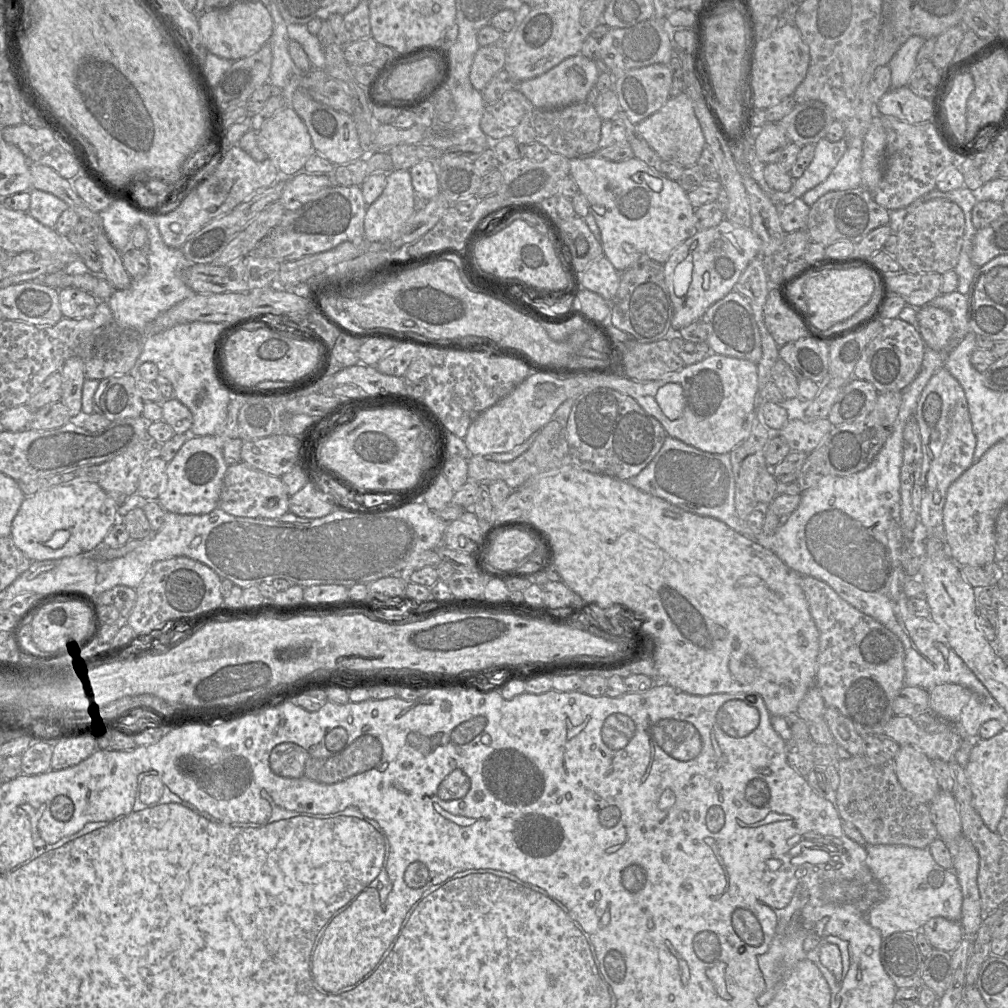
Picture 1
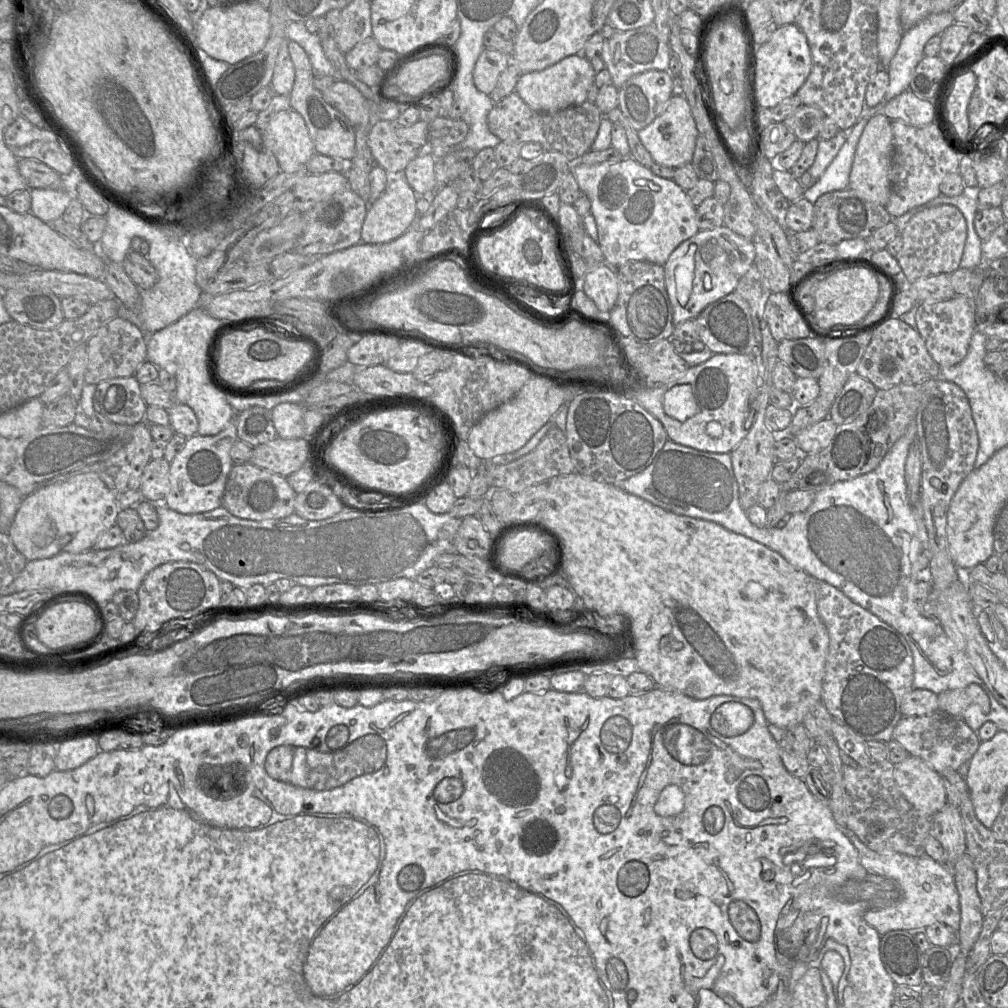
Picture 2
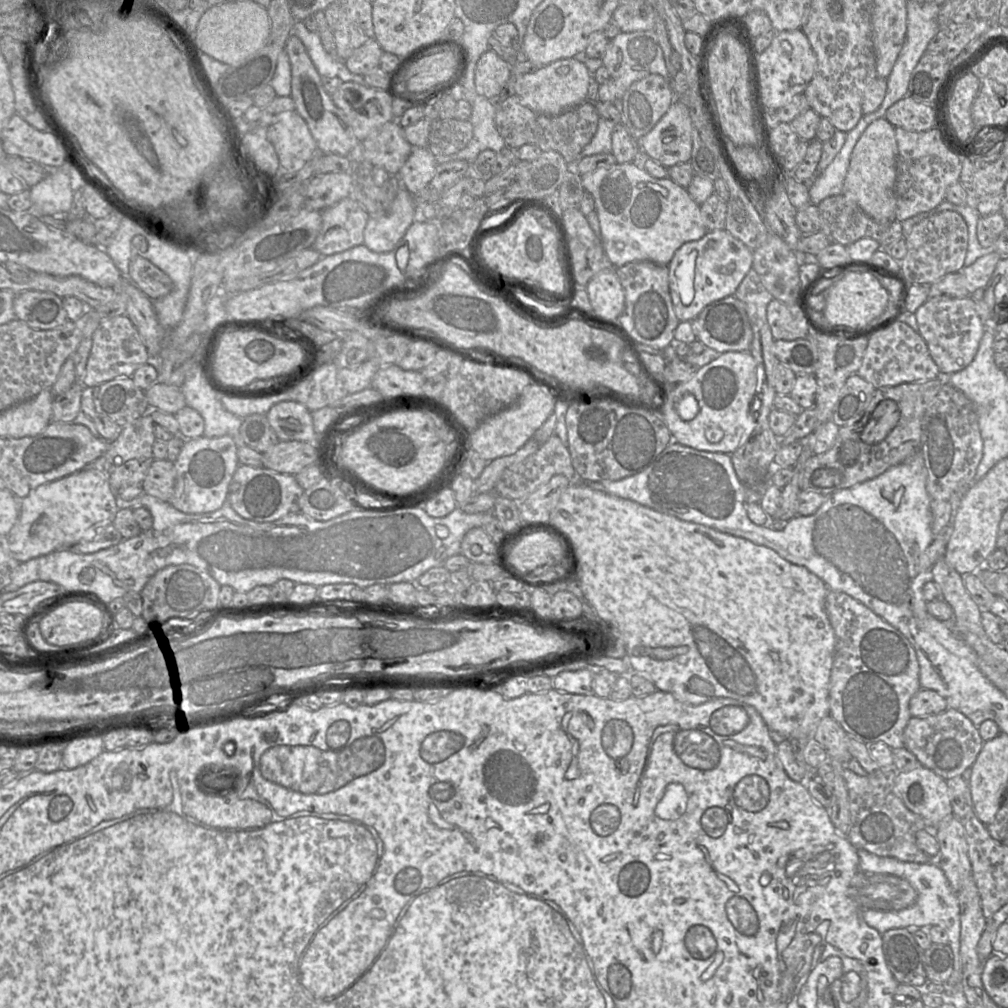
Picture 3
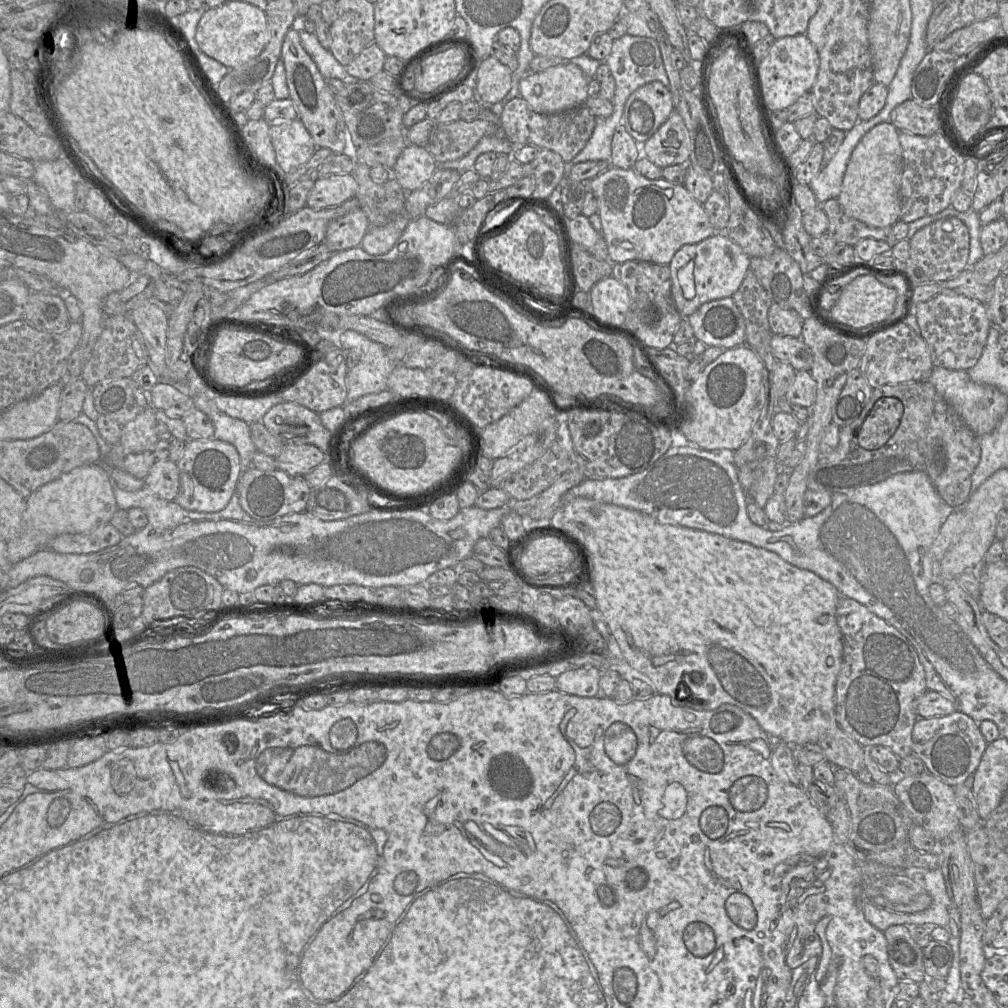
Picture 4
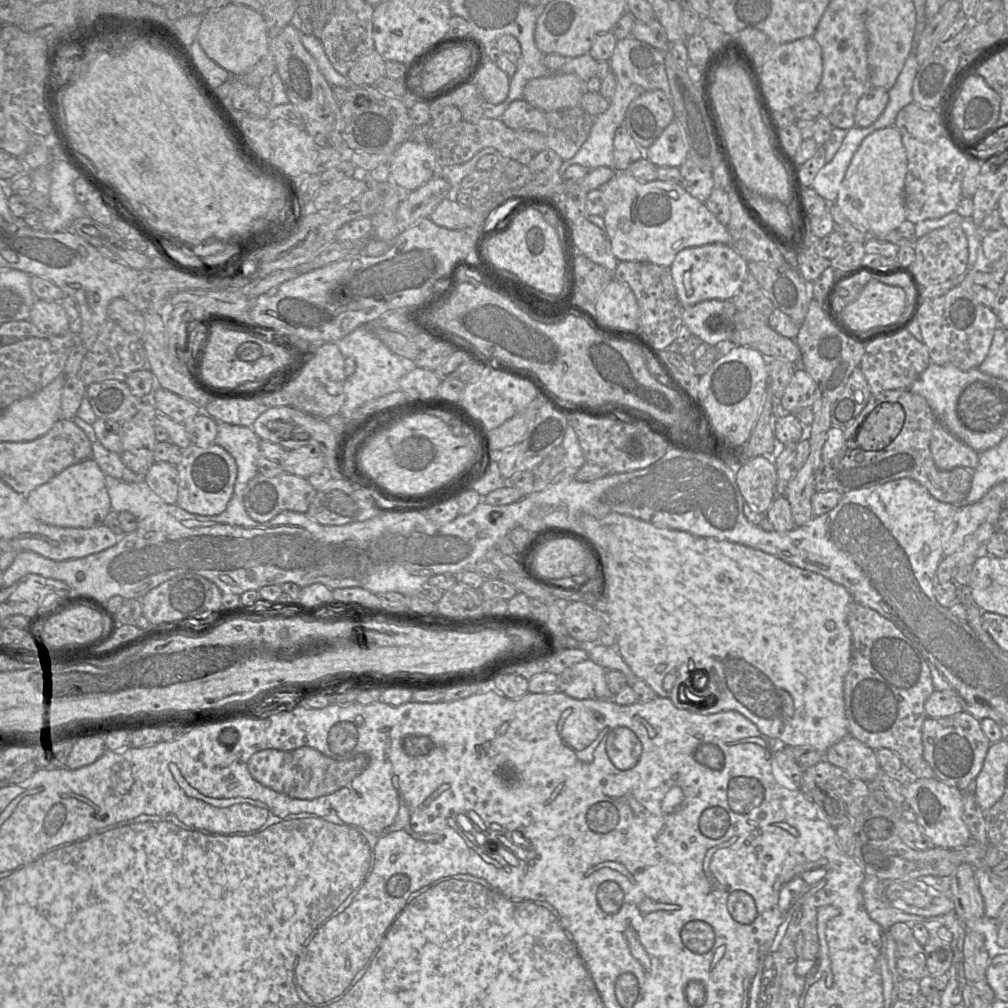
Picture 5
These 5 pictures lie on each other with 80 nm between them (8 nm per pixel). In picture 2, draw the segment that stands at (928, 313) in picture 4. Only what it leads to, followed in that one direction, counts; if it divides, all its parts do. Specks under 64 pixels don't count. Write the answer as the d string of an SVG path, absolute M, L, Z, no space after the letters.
M954 296L952 299L933 303L917 303L916 305L917 330L925 342L926 348L934 361L940 366L950 367L960 363L966 356L971 337L975 329L974 296Z

